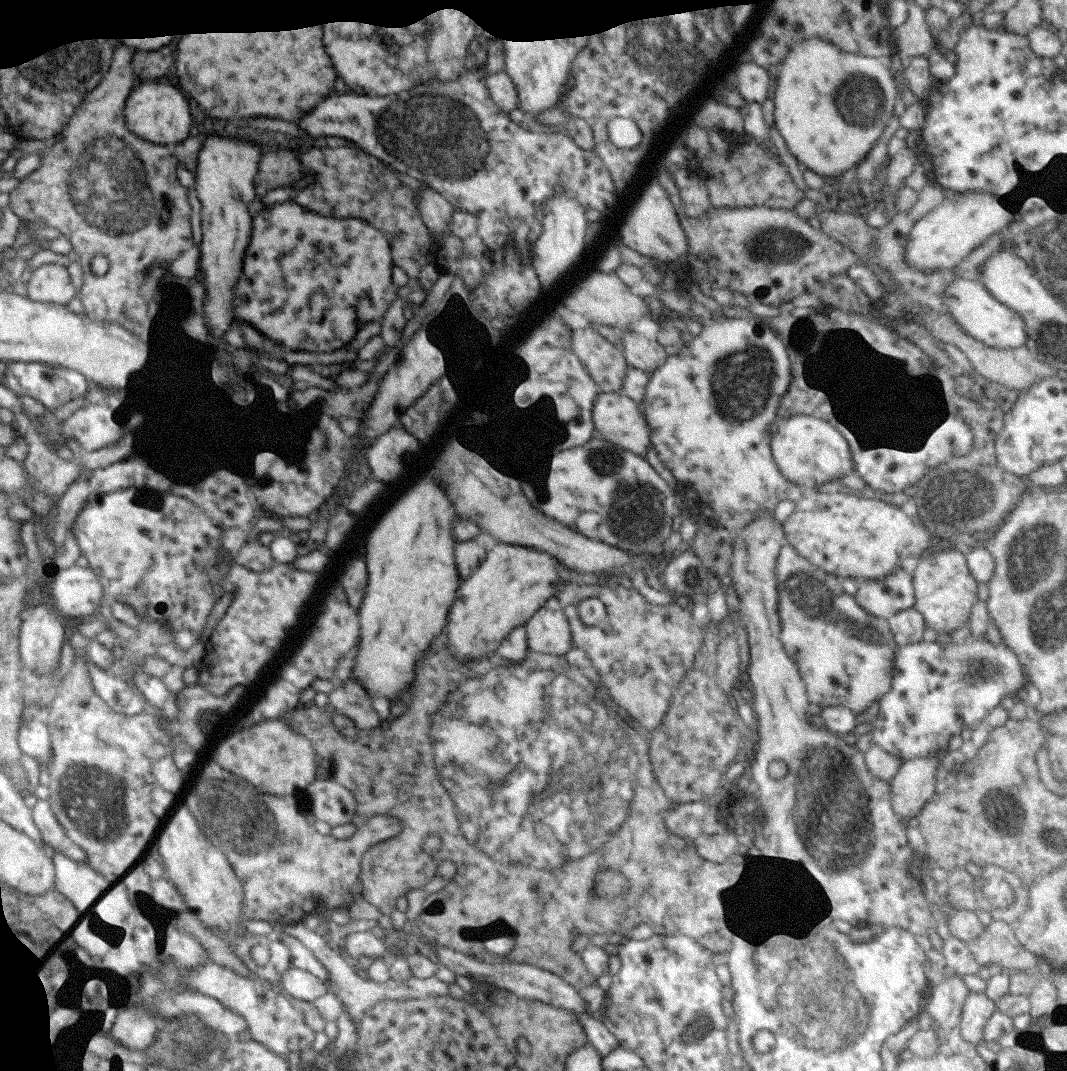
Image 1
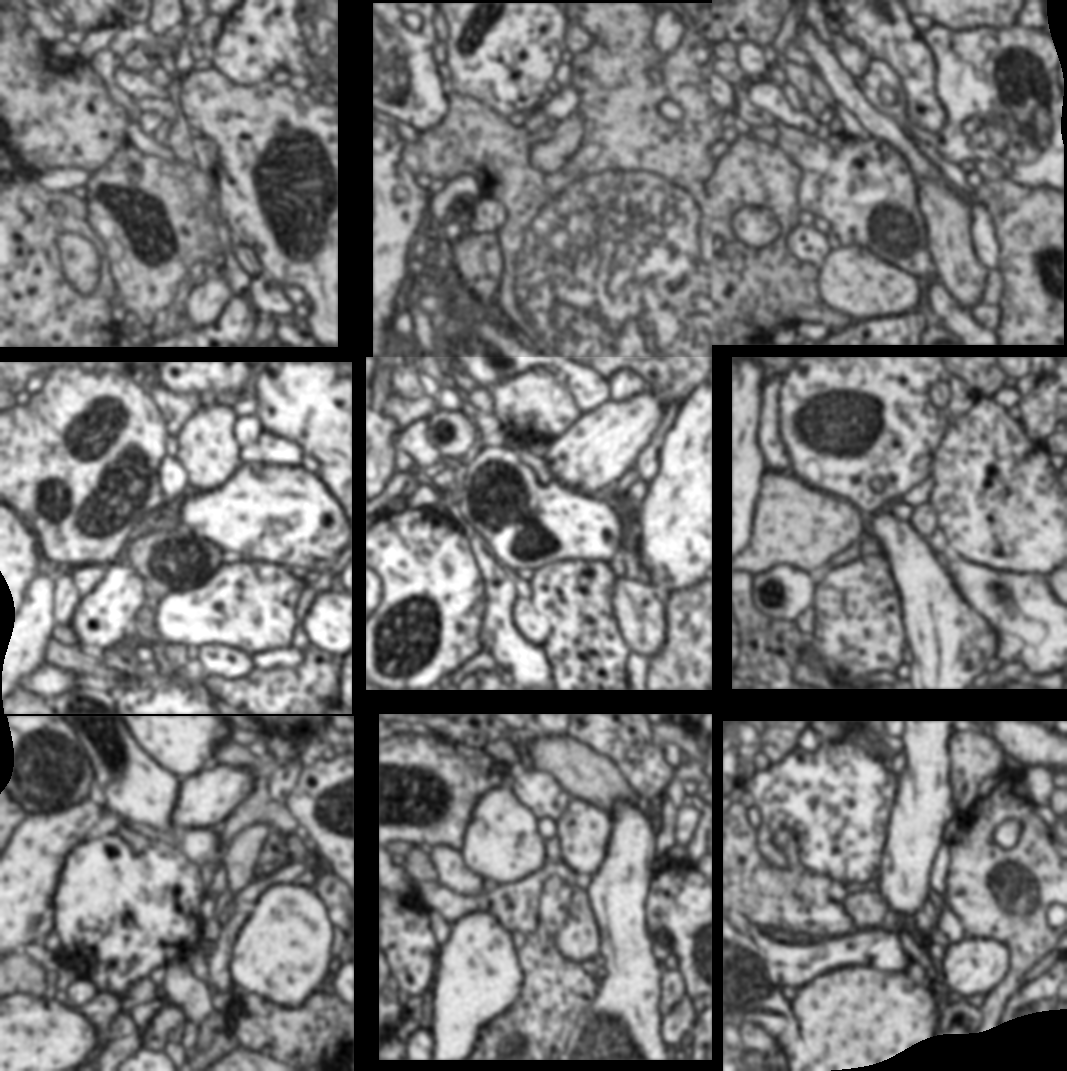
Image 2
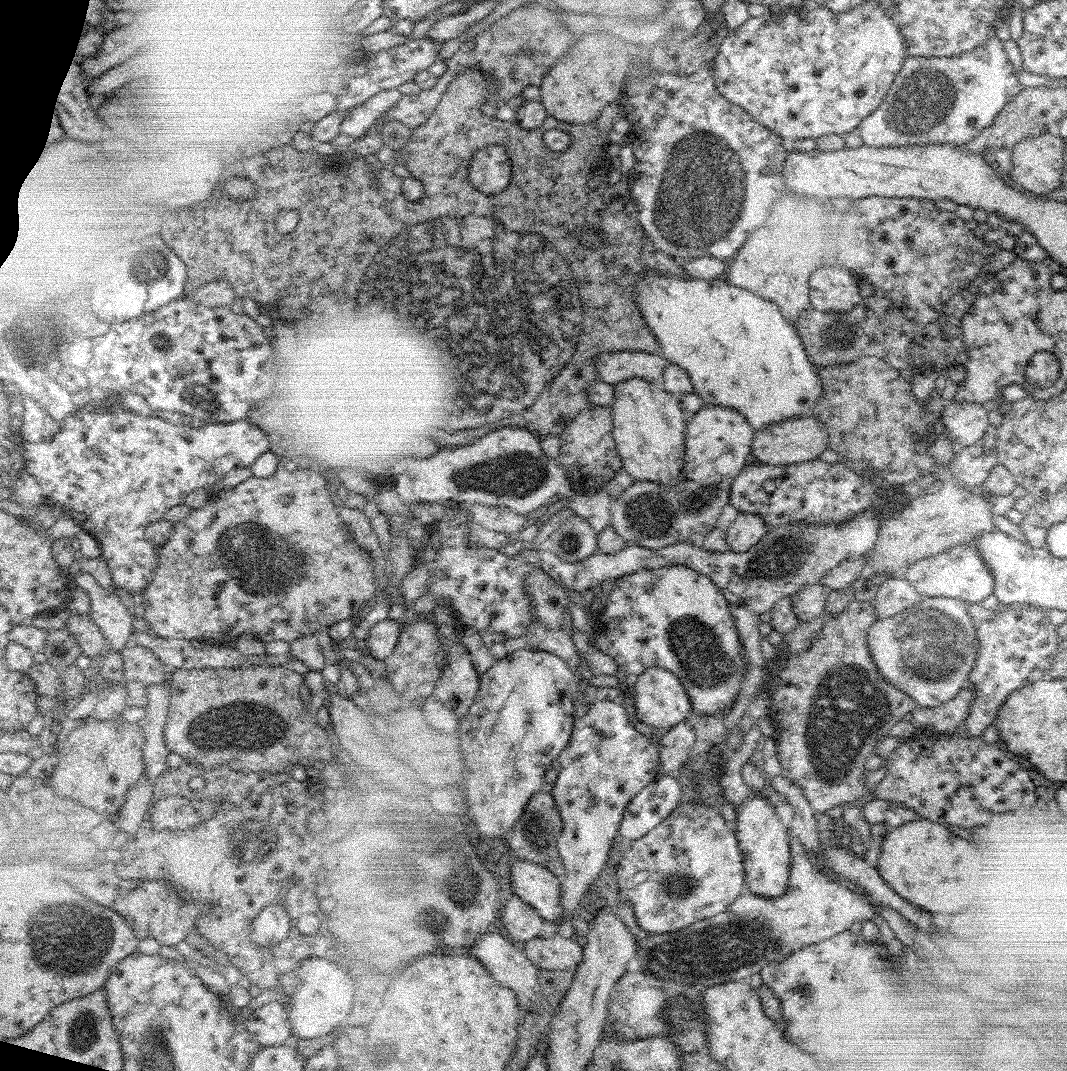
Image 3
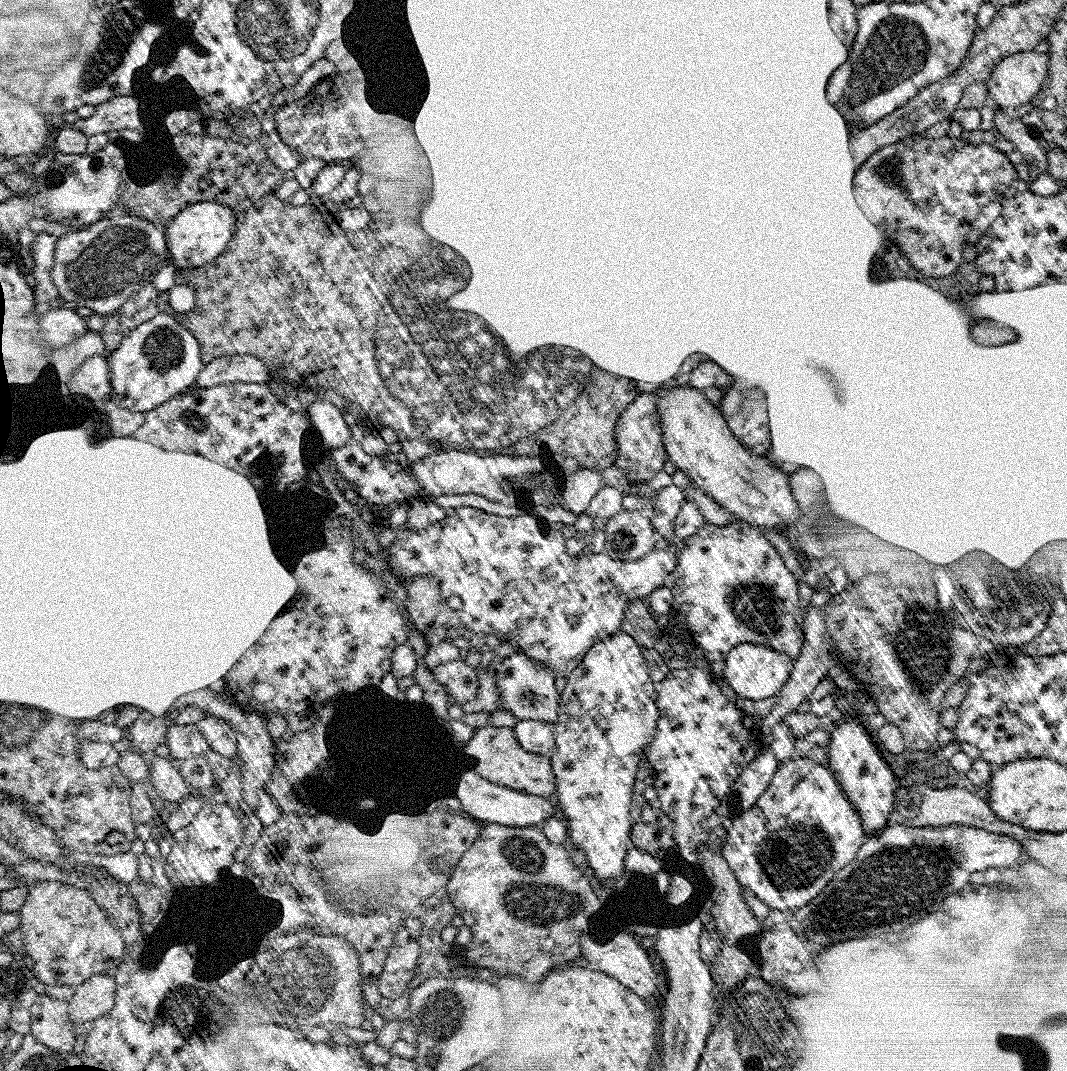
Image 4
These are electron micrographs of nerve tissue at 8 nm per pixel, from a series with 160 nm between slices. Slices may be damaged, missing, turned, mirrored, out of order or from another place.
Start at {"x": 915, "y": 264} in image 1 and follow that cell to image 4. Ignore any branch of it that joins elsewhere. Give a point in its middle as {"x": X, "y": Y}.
{"x": 854, "y": 760}

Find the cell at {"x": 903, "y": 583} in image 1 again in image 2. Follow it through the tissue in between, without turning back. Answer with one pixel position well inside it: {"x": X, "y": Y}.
{"x": 269, "y": 448}

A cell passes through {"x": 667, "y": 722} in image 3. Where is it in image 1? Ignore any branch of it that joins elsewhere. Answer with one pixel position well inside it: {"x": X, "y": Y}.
{"x": 807, "y": 450}

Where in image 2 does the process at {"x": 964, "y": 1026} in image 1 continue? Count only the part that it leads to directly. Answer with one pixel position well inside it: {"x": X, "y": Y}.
{"x": 167, "y": 9}

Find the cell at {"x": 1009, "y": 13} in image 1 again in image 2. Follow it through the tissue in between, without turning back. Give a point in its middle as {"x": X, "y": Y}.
{"x": 103, "y": 1010}

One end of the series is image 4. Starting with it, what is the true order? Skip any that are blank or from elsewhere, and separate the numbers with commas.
4, 3, 2, 1

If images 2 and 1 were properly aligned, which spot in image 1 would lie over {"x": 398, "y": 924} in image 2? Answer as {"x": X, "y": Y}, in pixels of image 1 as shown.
{"x": 734, "y": 117}

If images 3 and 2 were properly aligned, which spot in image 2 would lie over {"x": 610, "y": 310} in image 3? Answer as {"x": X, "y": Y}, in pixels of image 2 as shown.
{"x": 679, "y": 382}

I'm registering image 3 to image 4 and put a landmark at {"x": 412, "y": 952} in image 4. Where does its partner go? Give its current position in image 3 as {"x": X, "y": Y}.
{"x": 283, "y": 907}

